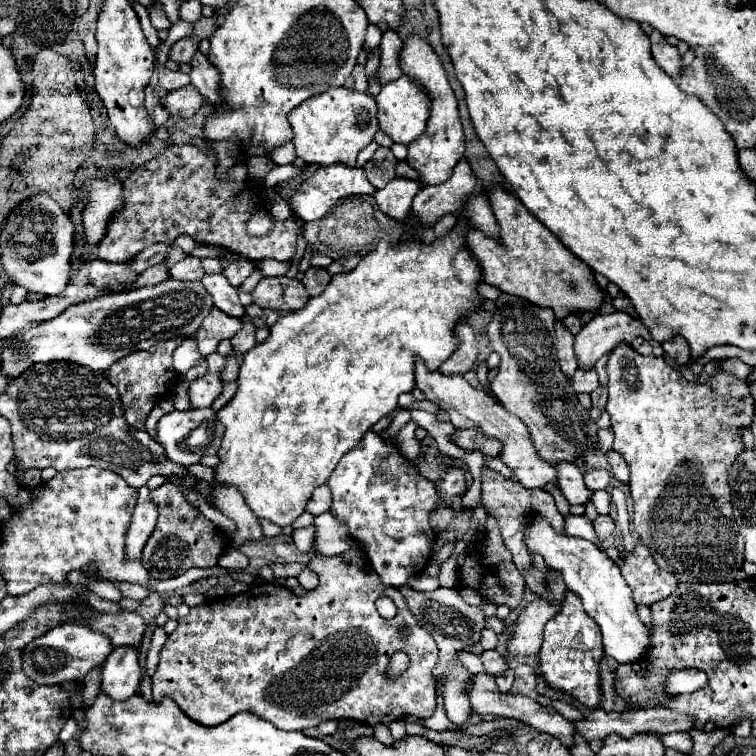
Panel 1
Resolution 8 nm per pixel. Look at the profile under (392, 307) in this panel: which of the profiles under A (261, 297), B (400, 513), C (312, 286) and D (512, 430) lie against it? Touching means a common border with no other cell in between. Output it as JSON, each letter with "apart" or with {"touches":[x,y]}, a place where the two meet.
{"A":{"touches":[300,308]},"B":{"touches":[344,454]},"C":{"touches":[324,288]},"D":{"touches":[426,367]}}

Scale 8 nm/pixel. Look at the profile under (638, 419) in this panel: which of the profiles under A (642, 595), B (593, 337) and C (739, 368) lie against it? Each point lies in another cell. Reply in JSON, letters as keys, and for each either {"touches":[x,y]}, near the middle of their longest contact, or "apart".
{"A":{"touches":[656,562]},"B":{"touches":[617,343]},"C":{"touches":[732,374]}}

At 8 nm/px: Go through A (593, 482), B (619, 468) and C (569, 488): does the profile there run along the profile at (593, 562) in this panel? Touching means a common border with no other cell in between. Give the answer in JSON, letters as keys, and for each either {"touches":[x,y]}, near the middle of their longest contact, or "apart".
{"A":"apart","B":"apart","C":"apart"}

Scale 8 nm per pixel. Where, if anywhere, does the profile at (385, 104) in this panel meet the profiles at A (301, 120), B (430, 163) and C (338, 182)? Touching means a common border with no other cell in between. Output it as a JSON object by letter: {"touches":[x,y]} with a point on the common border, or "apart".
{"A":{"touches":[376,113]},"B":{"touches":[428,108]},"C":"apart"}

